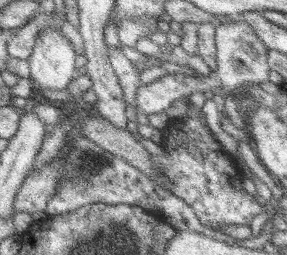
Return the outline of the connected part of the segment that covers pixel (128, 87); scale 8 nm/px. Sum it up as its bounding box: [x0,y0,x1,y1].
[107,47,140,109]

